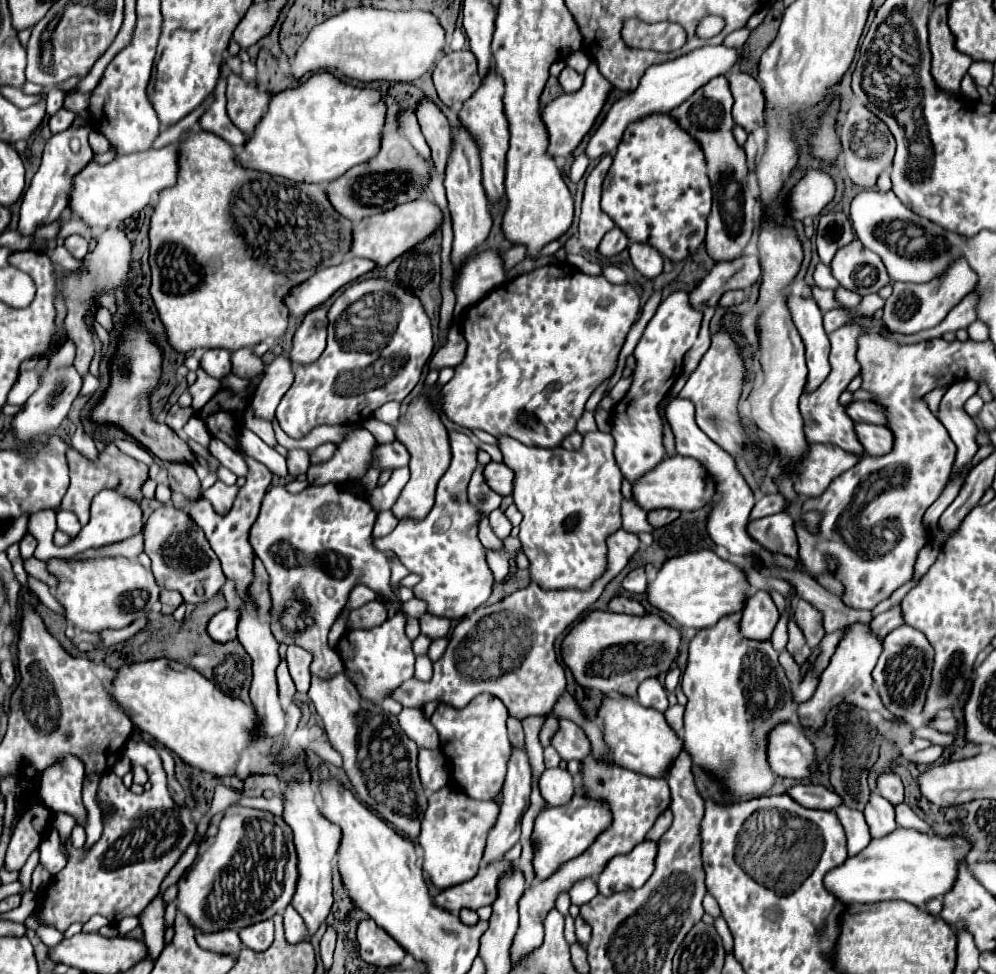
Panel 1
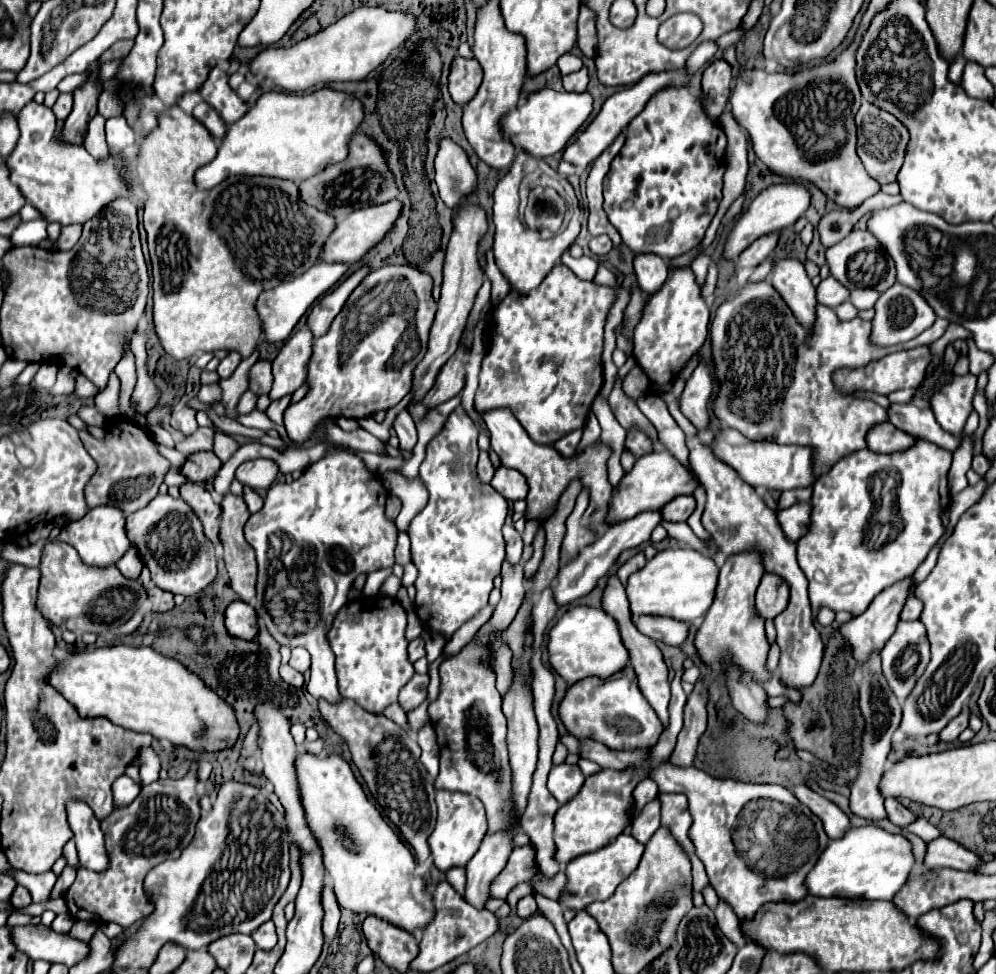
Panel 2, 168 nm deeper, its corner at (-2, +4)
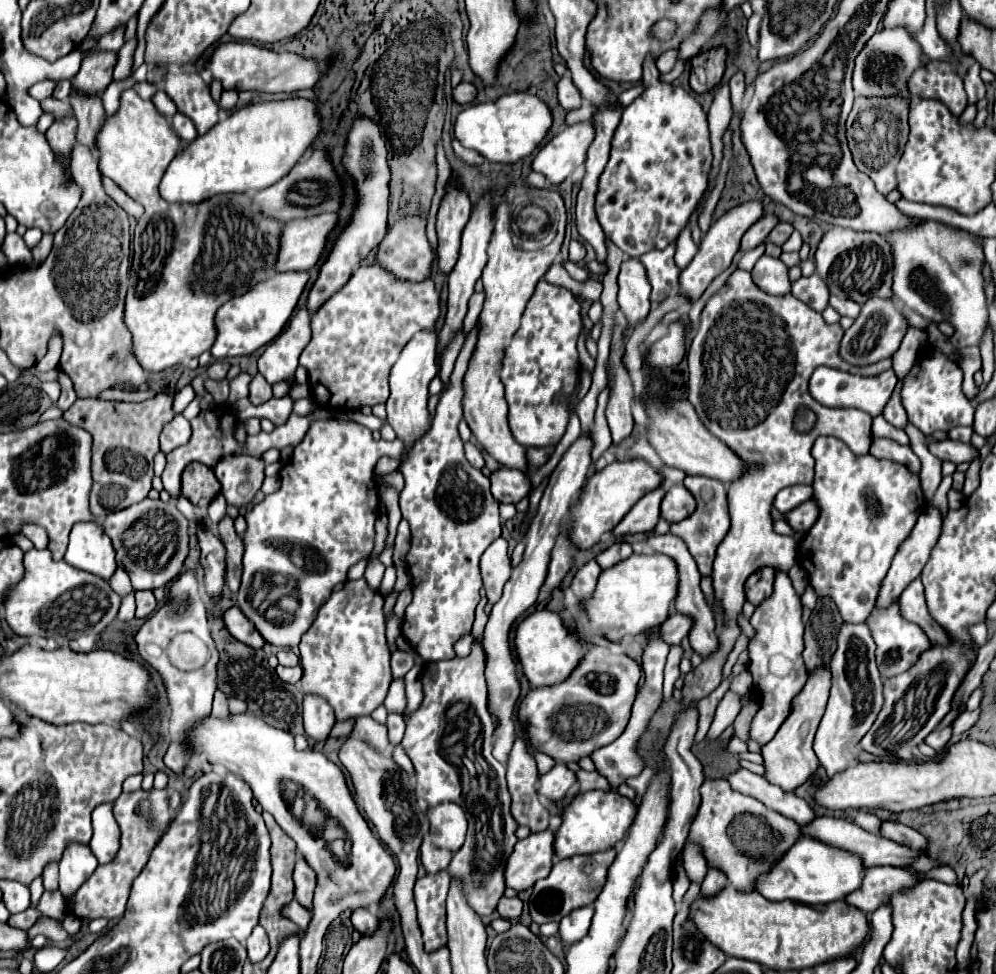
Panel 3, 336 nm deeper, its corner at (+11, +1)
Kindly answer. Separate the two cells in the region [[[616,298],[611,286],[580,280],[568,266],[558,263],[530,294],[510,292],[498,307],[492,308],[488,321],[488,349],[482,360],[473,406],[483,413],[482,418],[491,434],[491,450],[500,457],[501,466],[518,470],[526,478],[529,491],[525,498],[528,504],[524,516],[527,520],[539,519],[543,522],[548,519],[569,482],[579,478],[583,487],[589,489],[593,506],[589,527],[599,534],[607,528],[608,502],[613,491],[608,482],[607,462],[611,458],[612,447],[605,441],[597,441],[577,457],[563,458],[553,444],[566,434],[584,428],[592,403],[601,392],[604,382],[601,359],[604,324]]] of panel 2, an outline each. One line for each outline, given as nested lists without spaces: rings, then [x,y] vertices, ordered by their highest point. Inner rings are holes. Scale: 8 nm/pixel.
[[[558,263],[550,270],[546,278],[538,285],[538,287],[530,294],[519,295],[510,292],[505,296],[502,302],[499,302],[499,306],[492,308],[491,318],[489,318],[488,326],[488,349],[482,360],[482,368],[480,370],[478,390],[474,398],[475,410],[480,413],[485,413],[486,410],[493,410],[496,408],[508,407],[511,409],[513,415],[518,418],[518,421],[526,430],[528,437],[532,441],[540,445],[553,445],[560,438],[566,436],[566,434],[572,433],[577,429],[583,429],[586,424],[586,419],[591,411],[592,403],[594,399],[598,397],[603,387],[604,378],[602,377],[602,350],[604,341],[604,327],[607,318],[607,314],[613,306],[614,300],[617,298],[615,290],[611,286],[601,286],[594,284],[594,281],[580,280],[568,266]]]
[[[508,407],[486,410],[482,418],[491,434],[489,437],[491,450],[500,457],[501,466],[518,470],[526,478],[529,491],[525,498],[528,504],[524,516],[527,520],[539,519],[543,522],[548,519],[557,508],[560,495],[566,490],[569,482],[579,478],[583,487],[589,489],[591,506],[593,506],[589,527],[599,534],[605,531],[608,502],[613,491],[607,474],[607,462],[612,454],[609,443],[597,441],[577,457],[563,458],[553,445],[540,445],[532,441]]]

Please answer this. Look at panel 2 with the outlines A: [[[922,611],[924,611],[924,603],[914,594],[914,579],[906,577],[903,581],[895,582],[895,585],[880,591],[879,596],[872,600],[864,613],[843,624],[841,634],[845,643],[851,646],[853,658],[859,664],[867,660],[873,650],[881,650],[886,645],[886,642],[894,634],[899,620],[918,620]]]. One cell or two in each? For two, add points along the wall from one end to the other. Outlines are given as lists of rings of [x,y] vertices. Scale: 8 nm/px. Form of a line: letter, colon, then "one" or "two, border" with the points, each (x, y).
A: two, border (913, 594), (905, 600), (899, 613), (900, 619)

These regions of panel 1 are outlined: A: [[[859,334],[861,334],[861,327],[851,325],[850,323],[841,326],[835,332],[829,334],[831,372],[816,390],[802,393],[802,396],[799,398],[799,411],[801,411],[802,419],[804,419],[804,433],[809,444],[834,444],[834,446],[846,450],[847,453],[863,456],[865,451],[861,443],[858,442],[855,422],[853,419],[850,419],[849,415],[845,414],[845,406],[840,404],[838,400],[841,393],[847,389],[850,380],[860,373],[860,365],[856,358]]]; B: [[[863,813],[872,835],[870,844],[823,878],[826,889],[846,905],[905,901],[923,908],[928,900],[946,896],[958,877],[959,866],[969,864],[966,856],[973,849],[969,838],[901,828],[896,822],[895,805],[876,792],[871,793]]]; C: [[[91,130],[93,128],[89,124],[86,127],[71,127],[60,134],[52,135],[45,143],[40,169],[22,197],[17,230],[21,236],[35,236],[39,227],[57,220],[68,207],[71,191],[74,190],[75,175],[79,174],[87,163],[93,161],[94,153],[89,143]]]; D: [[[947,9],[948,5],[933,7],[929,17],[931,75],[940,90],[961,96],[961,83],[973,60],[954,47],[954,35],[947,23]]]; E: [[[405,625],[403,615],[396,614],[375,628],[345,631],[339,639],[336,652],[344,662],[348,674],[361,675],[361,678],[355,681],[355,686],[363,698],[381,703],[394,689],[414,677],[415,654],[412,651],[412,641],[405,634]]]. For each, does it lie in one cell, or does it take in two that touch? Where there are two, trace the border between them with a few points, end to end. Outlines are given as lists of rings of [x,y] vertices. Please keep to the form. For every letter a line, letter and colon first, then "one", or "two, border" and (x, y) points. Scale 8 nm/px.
A: one
B: two, border (899, 827), (884, 837), (872, 838)
C: one
D: one
E: one

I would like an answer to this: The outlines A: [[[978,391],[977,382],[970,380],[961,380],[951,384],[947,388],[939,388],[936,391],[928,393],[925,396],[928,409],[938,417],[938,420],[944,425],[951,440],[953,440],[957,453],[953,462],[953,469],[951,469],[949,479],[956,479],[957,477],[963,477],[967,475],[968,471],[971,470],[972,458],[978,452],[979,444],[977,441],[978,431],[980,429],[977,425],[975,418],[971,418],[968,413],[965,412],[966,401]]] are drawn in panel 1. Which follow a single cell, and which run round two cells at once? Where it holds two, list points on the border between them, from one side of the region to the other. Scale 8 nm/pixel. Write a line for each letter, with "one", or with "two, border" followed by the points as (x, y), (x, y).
A: two, border (947, 388), (939, 401), (937, 416)

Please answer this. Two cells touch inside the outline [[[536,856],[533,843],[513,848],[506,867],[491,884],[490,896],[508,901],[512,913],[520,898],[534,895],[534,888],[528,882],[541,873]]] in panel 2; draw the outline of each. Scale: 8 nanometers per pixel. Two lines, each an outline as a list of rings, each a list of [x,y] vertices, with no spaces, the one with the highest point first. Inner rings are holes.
[[[533,843],[513,848],[506,867],[496,877],[490,888],[492,898],[502,898],[506,901],[509,892],[521,883],[528,883],[535,878],[541,869],[537,863],[537,850]]]
[[[528,883],[516,885],[516,887],[509,892],[506,897],[506,901],[508,901],[512,913],[516,911],[516,903],[518,903],[518,900],[520,900],[523,896],[529,895],[534,895],[534,888],[532,888],[532,886]]]

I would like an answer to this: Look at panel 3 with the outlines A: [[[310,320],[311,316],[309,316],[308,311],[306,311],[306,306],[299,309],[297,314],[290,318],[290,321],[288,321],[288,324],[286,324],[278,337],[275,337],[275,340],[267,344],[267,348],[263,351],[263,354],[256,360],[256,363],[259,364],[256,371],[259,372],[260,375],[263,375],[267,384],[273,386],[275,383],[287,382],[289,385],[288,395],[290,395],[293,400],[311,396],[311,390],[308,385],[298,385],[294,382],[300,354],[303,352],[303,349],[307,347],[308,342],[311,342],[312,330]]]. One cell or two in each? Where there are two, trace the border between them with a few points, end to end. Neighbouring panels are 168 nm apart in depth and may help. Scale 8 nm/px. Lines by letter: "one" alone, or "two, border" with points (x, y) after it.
A: one

